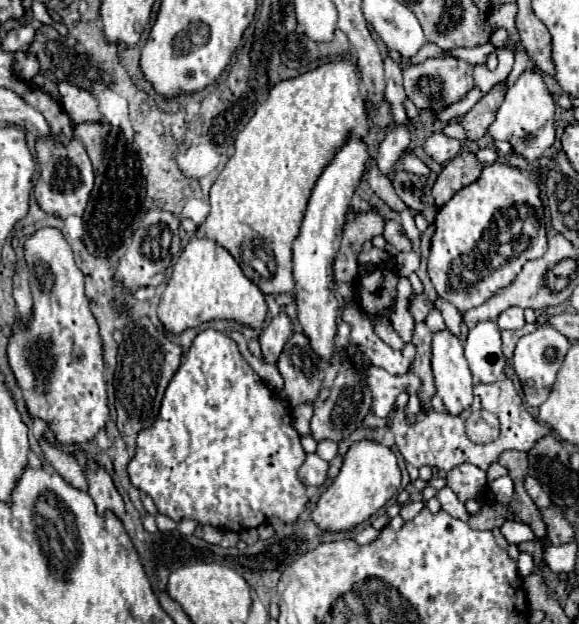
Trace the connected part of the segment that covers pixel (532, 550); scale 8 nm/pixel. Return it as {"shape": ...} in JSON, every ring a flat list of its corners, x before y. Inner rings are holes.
{"shape":[[522,542,522,544,518,544,518,548,520,548,520,552,528,552,534,558,536,568,542,572,544,560,542,560,542,546,540,546,540,542]]}

